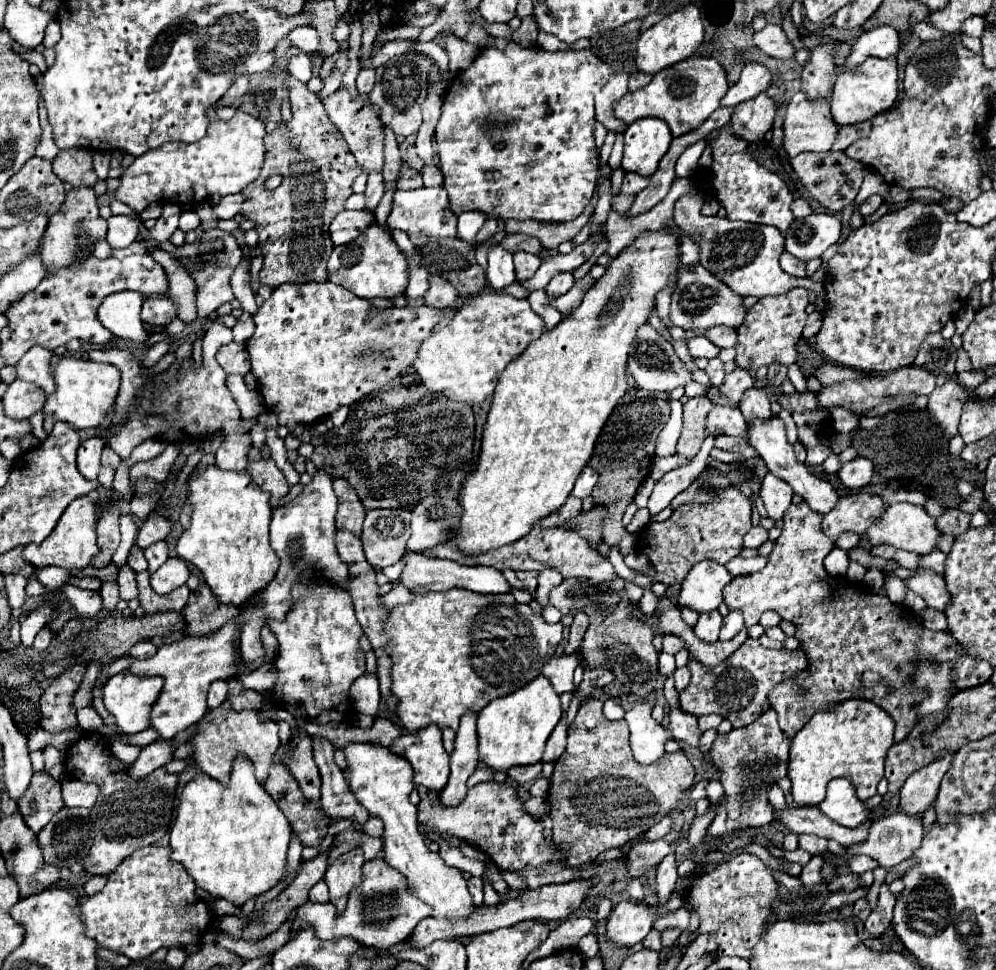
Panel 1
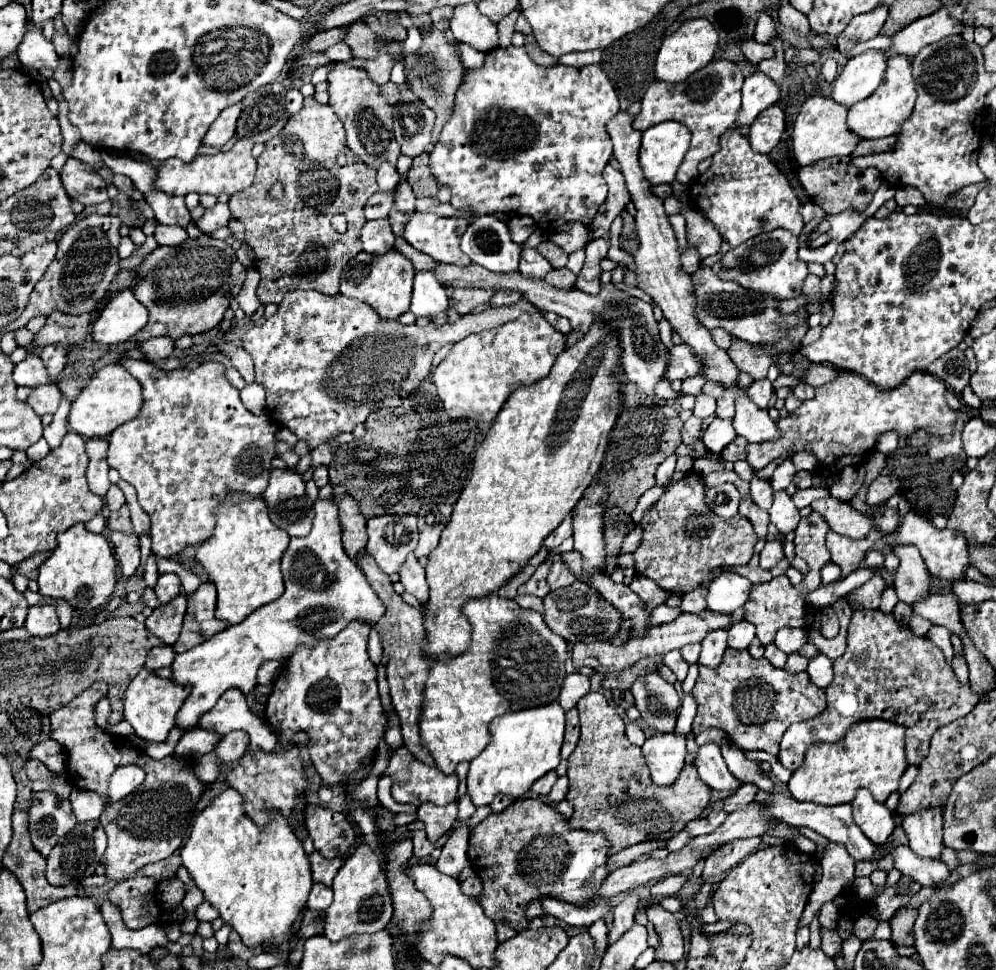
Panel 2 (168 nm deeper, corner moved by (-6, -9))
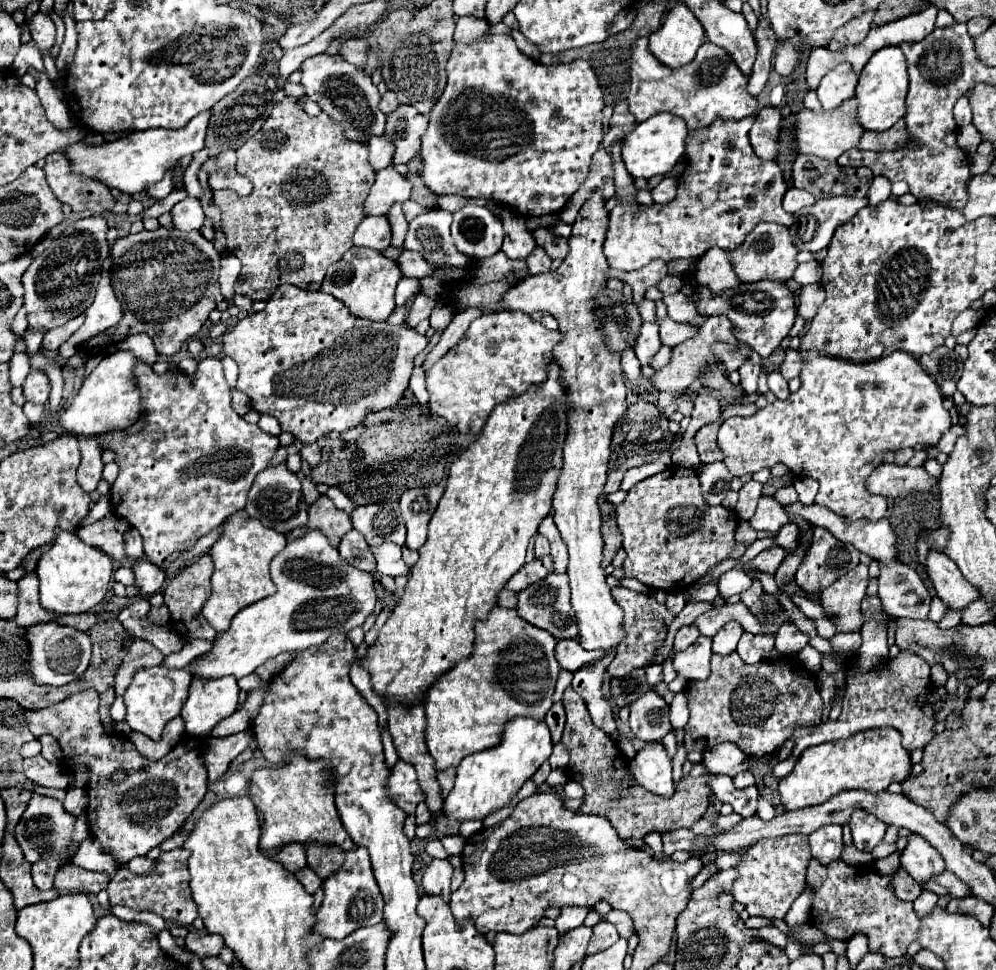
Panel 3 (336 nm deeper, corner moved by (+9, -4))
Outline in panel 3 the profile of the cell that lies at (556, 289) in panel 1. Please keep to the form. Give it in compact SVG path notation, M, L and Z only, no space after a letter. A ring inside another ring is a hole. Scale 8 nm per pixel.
M535 248L533 252L531 252L531 256L527 258L527 272L529 272L529 276L533 276L533 274L543 274L543 272L547 272L551 268L551 258L541 250L541 248Z

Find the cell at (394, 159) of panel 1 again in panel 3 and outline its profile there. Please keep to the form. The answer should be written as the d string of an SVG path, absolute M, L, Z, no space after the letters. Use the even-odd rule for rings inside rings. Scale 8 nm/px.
M395 202L395 204L389 208L387 220L389 220L391 232L393 232L391 246L403 246L403 238L405 238L405 234L407 234L407 220L405 220L405 216L403 216L401 204Z

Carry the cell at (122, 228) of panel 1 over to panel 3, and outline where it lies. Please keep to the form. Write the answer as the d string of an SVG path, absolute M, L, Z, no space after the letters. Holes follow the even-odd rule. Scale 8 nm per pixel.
M110 257L103 261L99 282L97 282L95 300L85 310L83 326L65 344L61 344L61 348L59 348L59 356L61 358L71 358L85 340L101 334L103 330L115 326L121 320L121 314L123 314L121 302L117 302L117 296L115 296L111 285L111 263Z

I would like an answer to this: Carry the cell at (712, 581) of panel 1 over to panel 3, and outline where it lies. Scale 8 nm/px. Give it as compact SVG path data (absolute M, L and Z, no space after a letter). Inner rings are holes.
M729 570L729 572L725 572L725 574L719 578L719 582L717 582L719 596L725 598L725 600L727 600L729 596L733 596L733 594L745 592L749 586L751 586L751 578L749 578L749 574L743 572L743 570Z

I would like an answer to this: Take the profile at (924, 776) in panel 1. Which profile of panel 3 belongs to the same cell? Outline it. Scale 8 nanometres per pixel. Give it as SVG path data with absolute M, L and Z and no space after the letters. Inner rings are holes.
M919 834L907 836L907 846L901 852L901 866L919 882L927 882L933 874L945 870L945 862L933 846Z

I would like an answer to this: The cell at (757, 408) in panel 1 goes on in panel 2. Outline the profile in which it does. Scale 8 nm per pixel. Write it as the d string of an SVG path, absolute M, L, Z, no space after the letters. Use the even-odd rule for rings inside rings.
M768 379L754 381L754 383L748 387L748 395L750 395L750 399L752 399L758 407L762 407L762 409L768 407L768 401L770 401L772 391L774 391L774 389L772 389L772 383L770 383Z

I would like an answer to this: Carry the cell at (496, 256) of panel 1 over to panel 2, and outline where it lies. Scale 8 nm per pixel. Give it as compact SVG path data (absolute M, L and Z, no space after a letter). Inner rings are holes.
M484 215L476 221L472 221L466 229L466 233L462 235L462 251L472 259L472 263L478 263L494 273L512 273L512 271L518 271L518 259L520 259L520 251L522 247L538 247L544 239L548 239L548 235L540 229L536 229L530 239L524 243L524 245L518 245L512 241L510 237L510 231L508 231L508 225L500 219L496 219L494 215Z

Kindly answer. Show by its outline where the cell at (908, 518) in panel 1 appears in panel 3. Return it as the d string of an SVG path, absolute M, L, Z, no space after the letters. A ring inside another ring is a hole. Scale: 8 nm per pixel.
M931 548L925 558L927 574L937 590L937 596L955 610L963 610L967 604L979 598L979 590L965 580L959 566L937 548Z

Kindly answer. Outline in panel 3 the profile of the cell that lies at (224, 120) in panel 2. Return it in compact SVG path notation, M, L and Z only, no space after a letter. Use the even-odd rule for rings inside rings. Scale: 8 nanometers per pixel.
M211 110L201 112L187 126L183 126L179 130L159 130L157 128L157 130L133 132L127 138L107 142L97 148L79 142L79 144L73 144L67 148L67 158L69 158L71 170L75 174L81 174L91 180L99 180L99 182L107 184L109 188L117 188L127 194L139 194L139 192L147 190L151 184L159 182L175 160L181 160L183 156L205 148L205 134L207 134L209 118L211 118Z

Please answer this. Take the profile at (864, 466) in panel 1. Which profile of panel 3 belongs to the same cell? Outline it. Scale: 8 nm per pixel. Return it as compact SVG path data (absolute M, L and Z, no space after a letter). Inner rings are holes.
M881 464L873 470L867 478L869 494L879 496L905 496L909 490L929 490L937 480L931 478L925 468L911 468L911 466L895 466L895 464Z

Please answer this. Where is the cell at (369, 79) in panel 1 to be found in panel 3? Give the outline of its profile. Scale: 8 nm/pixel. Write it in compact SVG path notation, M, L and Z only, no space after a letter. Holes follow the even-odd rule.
M387 90L383 96L381 96L381 102L379 102L379 108L383 110L383 114L389 114L397 108L397 96L393 94L393 90Z

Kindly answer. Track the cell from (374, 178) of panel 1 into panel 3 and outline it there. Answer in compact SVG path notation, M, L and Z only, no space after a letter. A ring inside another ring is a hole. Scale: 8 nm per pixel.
M381 136L369 140L369 164L373 170L383 170L393 160L393 144Z

